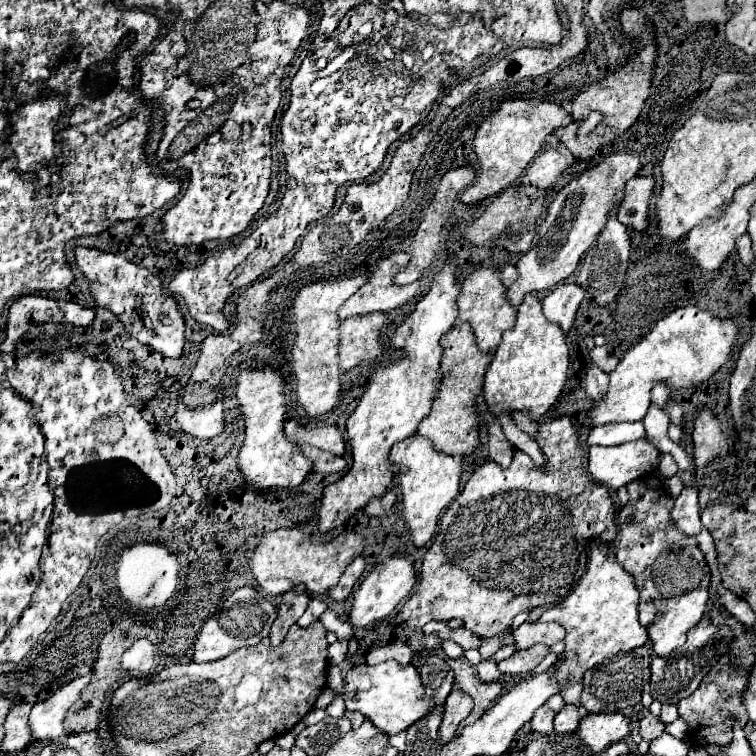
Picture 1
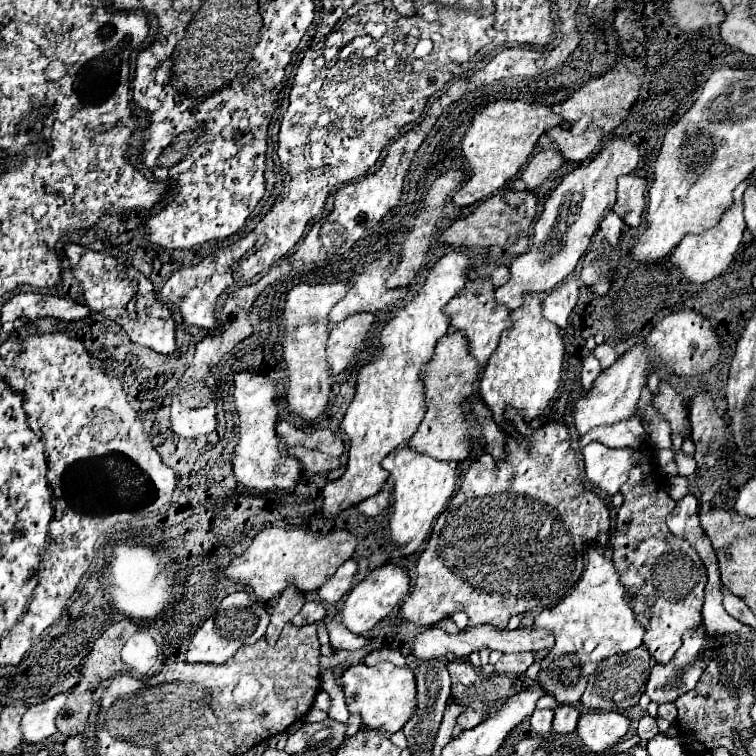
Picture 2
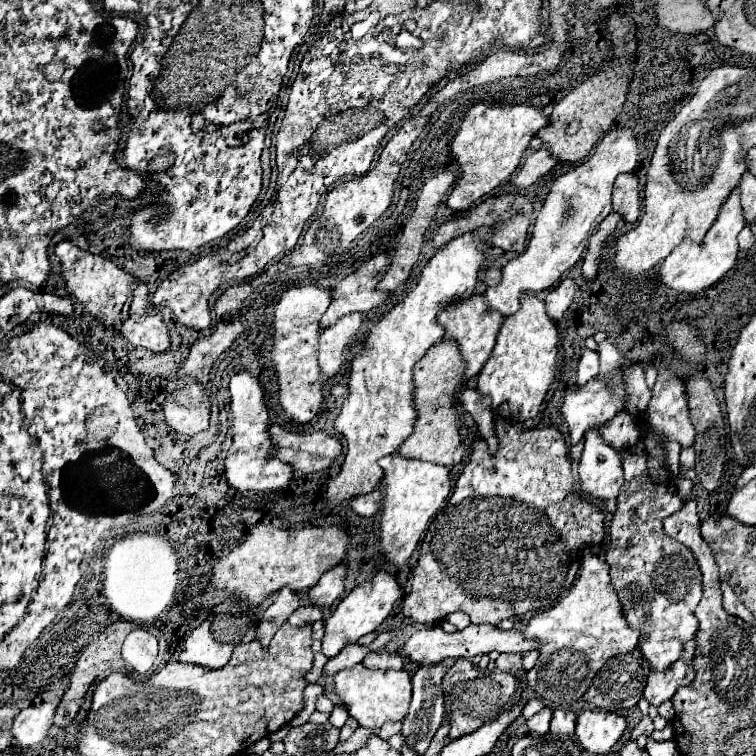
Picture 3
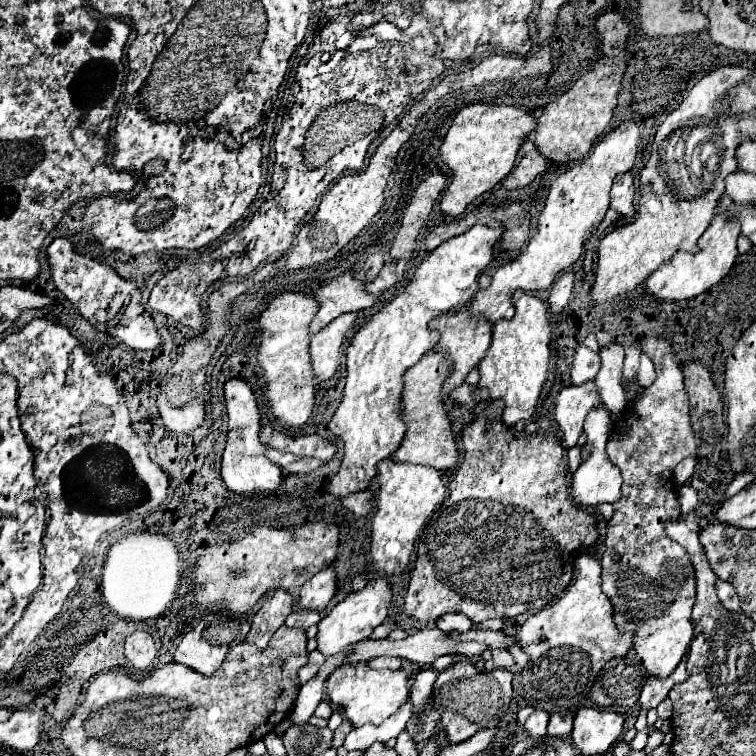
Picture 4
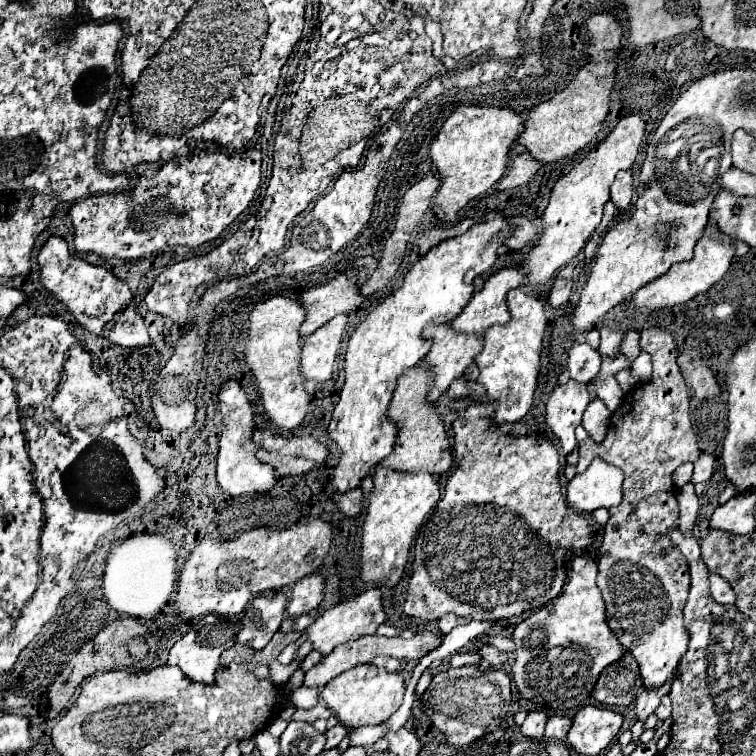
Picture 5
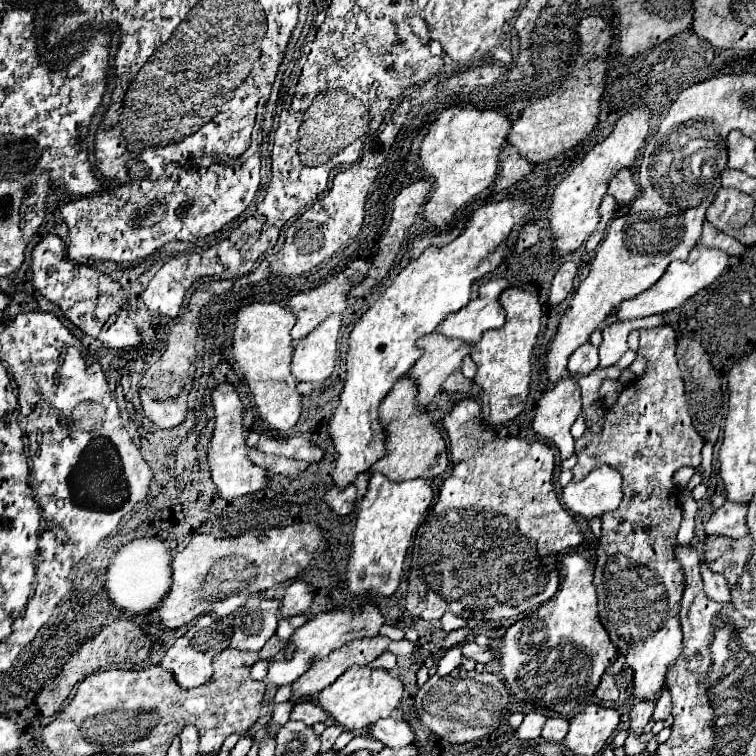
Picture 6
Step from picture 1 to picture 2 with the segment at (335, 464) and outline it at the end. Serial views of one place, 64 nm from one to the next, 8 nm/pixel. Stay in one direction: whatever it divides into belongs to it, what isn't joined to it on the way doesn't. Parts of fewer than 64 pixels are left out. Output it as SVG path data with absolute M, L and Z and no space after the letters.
M290 448L288 456L294 456L296 460L300 460L304 472L326 472L340 466L338 458L332 458L316 450L306 450L306 448Z

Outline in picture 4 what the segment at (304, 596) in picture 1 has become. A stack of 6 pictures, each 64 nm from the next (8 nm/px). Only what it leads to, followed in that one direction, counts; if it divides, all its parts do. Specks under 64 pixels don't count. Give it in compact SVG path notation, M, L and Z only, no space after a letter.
M276 590L272 598L262 600L258 612L252 616L246 642L264 648L272 638L272 634L284 624L286 616L292 612L292 606L294 606L294 598L286 590Z

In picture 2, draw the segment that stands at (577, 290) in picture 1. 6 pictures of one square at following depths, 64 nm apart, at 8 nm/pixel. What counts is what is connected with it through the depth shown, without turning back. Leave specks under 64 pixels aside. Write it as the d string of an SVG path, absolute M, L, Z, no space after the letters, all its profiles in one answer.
M566 280L546 296L546 300L542 304L544 316L550 322L554 322L556 326L566 328L568 316L574 308L576 300L578 300L578 282L576 280Z

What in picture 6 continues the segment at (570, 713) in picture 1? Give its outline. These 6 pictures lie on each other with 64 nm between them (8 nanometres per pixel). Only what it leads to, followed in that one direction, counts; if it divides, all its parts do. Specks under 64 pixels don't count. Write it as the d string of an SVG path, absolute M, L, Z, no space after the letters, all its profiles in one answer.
M554 716L554 718L546 720L546 724L542 728L542 738L548 742L560 744L566 738L566 732L568 732L568 718Z

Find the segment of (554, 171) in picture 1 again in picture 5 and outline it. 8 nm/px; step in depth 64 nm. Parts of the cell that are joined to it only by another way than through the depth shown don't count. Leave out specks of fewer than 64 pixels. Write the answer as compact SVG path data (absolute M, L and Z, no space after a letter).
M522 152L522 154L516 154L510 158L508 162L508 168L504 172L504 176L500 178L500 182L496 184L496 190L508 190L508 188L516 188L524 182L528 182L536 170L540 168L542 164L536 162L528 152Z

